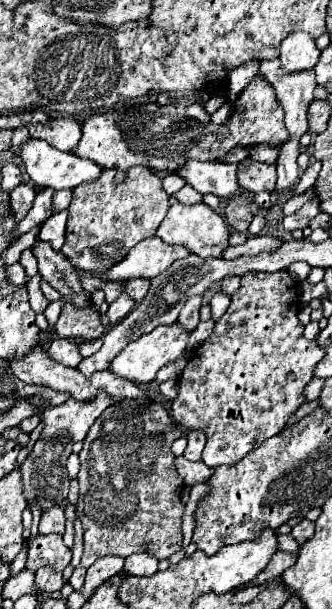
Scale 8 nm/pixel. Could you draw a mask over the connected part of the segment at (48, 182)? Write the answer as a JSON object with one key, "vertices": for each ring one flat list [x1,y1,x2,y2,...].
{"vertices":[[30,138,28,142,24,142,20,146,18,156,22,158,22,164,26,166,30,178,34,180,36,186,40,188,54,188,54,190,64,190,64,188,76,188,82,182,90,182,94,178,98,178,102,174,102,168,96,166,92,160,84,160,78,158,72,152,60,152,54,146,50,146,48,142]]}

